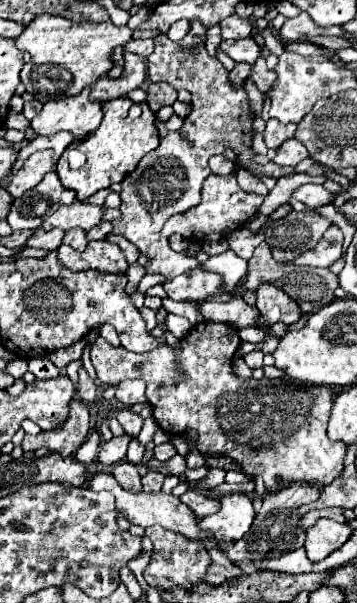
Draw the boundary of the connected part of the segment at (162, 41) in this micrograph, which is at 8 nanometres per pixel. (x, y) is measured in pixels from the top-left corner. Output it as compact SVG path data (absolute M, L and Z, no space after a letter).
M191 22L189 34L181 42L171 42L165 34L155 38L155 50L147 58L147 72L151 82L167 82L173 88L185 88L191 92L191 112L185 118L181 130L167 132L161 138L159 146L149 152L137 168L121 182L121 218L113 222L113 234L125 236L133 242L141 254L149 258L145 264L147 274L161 274L167 280L189 272L191 268L207 268L223 277L222 289L231 292L237 282L247 272L247 262L239 258L233 250L227 250L219 256L211 256L205 262L189 258L185 252L173 252L169 248L167 238L161 236L163 224L177 212L187 212L189 208L197 206L201 200L201 184L211 174L209 158L221 154L226 159L241 168L255 172L255 176L271 176L281 178L293 176L294 167L277 166L275 162L257 164L255 150L253 150L253 118L255 110L249 104L249 96L245 84L235 86L229 80L229 70L217 60L209 58L207 48L207 28L199 22Z

